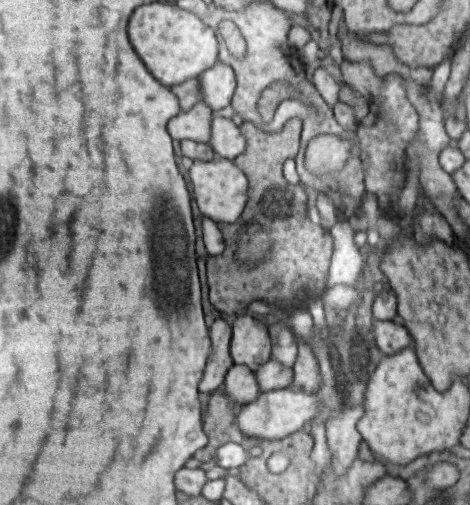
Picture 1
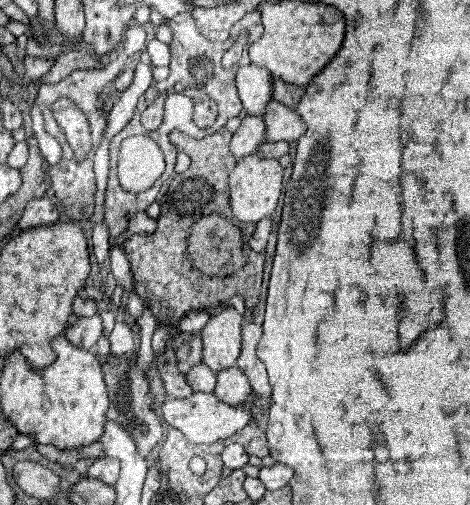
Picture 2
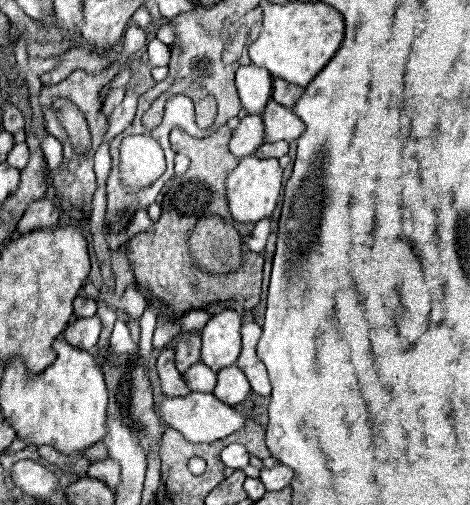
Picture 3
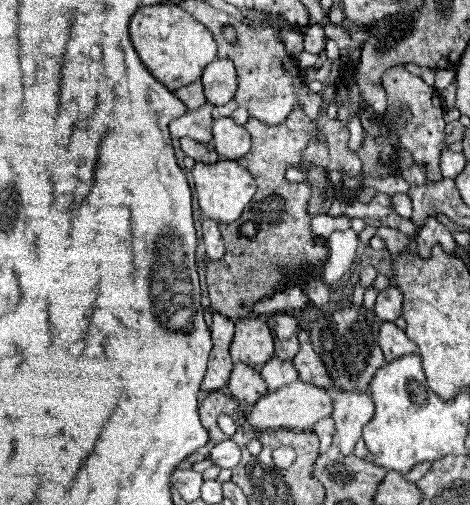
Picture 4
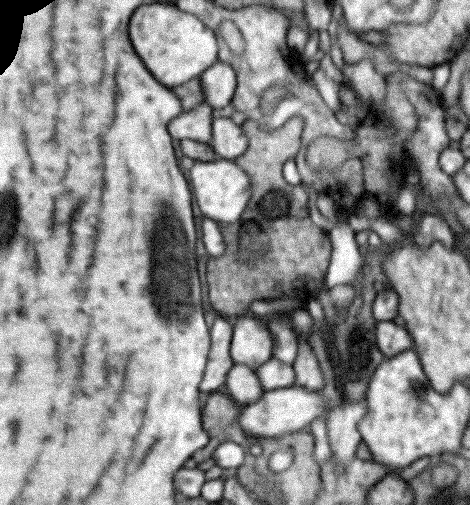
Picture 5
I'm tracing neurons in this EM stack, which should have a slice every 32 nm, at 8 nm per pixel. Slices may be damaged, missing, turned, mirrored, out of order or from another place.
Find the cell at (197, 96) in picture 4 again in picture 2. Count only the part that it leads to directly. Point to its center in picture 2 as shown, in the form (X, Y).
(288, 95)

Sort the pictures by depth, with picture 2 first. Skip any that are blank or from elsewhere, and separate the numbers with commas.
2, 3, 1, 5, 4

